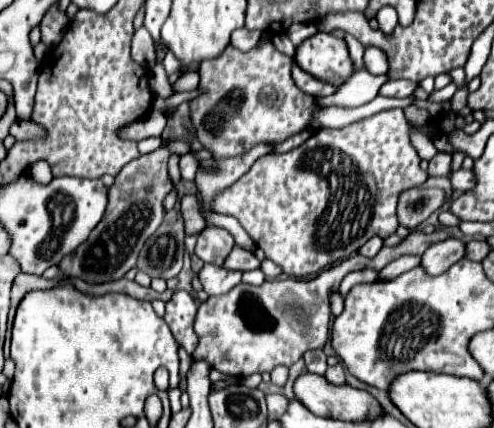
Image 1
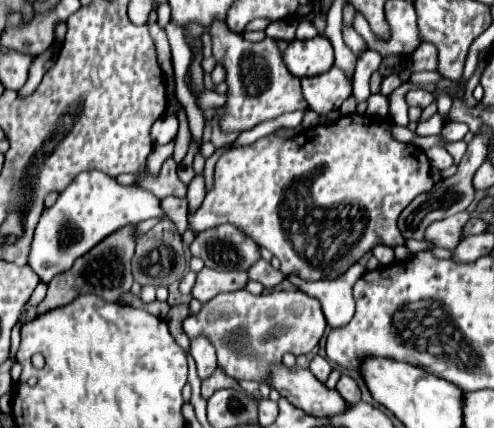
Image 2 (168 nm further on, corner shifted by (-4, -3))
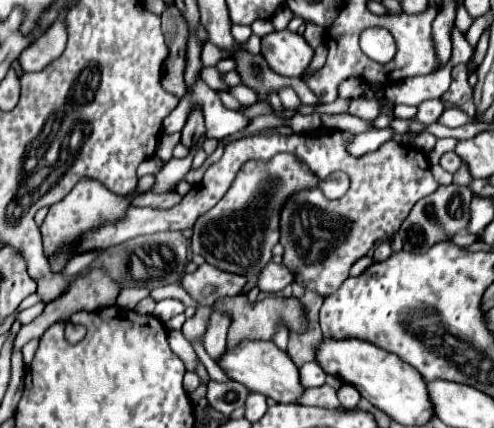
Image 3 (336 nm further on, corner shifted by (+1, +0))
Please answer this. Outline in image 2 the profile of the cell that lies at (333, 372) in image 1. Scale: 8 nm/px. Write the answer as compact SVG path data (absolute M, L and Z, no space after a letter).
M342 374L340 380L338 380L338 384L336 384L336 390L340 392L340 396L342 396L346 402L350 402L350 404L360 402L360 388L358 388L358 384L356 384L354 378Z

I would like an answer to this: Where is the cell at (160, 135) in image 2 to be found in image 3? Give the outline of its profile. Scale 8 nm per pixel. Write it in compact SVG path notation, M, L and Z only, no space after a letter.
M199 77L199 81L195 81L195 85L187 89L185 97L181 97L177 109L163 121L163 133L181 131L193 109L201 109L205 117L205 139L221 141L223 137L237 133L251 123L247 115L227 109L221 103L219 95L213 89L209 89L207 83Z

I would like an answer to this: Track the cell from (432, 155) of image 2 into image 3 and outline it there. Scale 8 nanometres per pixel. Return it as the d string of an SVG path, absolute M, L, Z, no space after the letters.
M451 151L451 153L445 153L443 157L441 157L441 167L445 169L445 171L449 171L449 173L455 173L459 167L461 167L461 159Z

